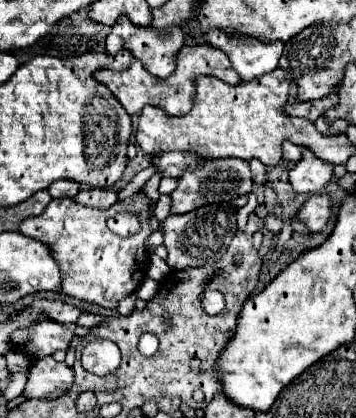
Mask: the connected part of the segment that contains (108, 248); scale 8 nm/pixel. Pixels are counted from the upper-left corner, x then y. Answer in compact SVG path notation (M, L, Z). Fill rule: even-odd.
M139 193L127 201L115 203L107 211L79 205L73 199L53 199L39 217L25 219L19 233L41 241L51 249L51 255L61 269L61 293L105 309L117 309L119 299L135 293L145 279L149 259L145 253L145 239L151 235L151 207L153 201ZM123 211L133 211L139 215L141 229L133 237L119 237L107 229L107 217Z

